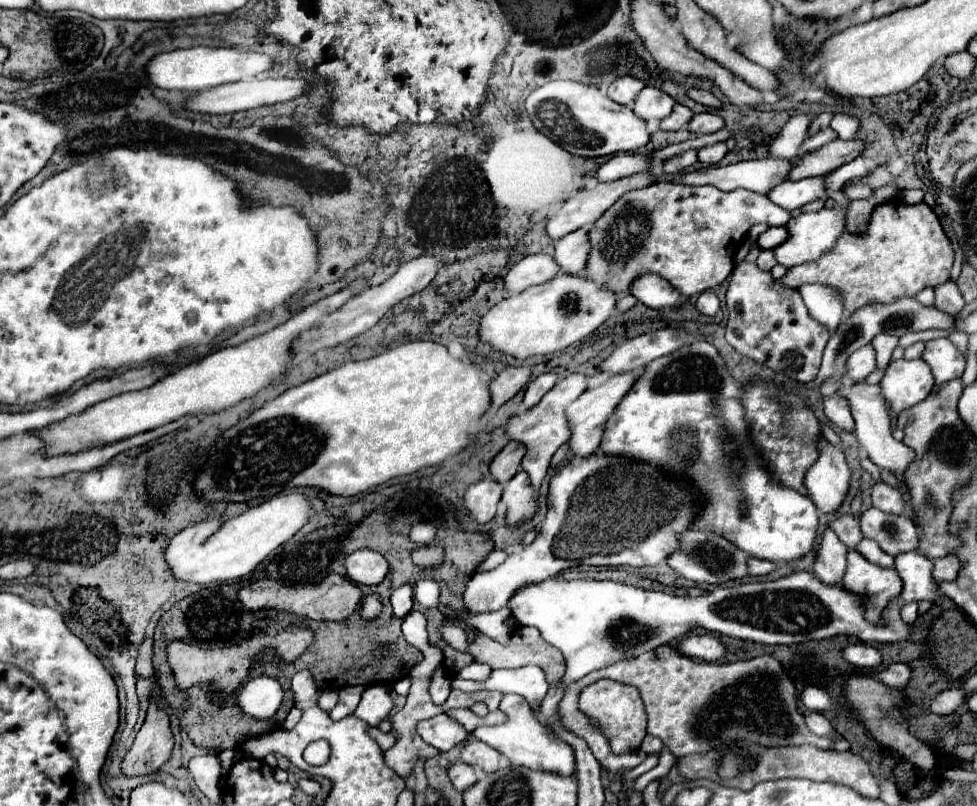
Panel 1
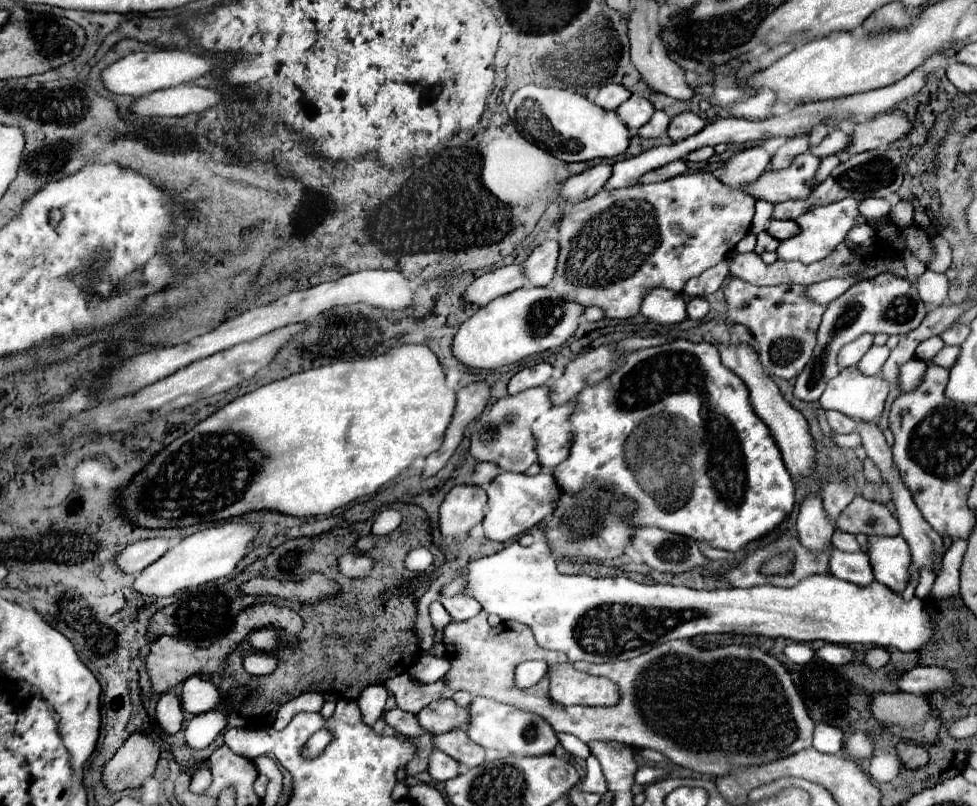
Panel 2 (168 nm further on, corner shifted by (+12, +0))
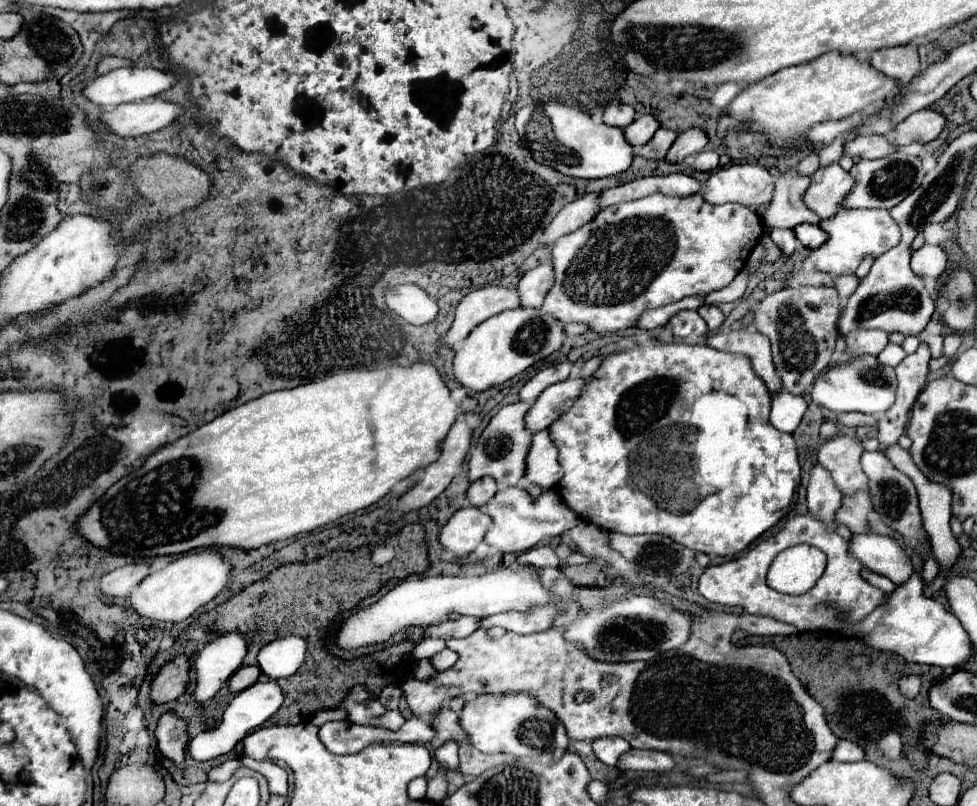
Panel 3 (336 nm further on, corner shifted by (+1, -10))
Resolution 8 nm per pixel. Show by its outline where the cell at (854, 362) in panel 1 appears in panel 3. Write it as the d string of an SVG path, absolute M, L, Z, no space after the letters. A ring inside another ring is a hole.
M866 330L866 332L850 332L846 336L850 354L874 354L878 356L888 344L888 334L882 330Z

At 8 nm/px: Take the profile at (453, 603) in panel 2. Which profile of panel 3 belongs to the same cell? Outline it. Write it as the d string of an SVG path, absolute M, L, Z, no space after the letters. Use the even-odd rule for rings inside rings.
M460 616L456 620L446 620L442 624L424 628L424 634L422 636L424 638L444 638L444 640L450 640L450 638L466 638L478 626L480 626L480 620L478 618L474 618L474 616Z

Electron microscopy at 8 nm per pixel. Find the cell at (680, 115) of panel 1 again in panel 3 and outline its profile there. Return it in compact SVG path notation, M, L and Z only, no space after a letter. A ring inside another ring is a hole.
M658 128L658 132L652 136L652 140L648 144L644 144L638 154L644 156L644 158L652 158L652 160L664 160L666 152L670 150L670 146L676 140L676 136L678 134L674 130Z

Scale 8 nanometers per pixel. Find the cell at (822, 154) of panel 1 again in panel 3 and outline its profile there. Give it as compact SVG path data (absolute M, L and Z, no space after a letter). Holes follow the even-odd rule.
M930 108L918 110L896 126L894 142L898 146L908 146L912 142L930 142L940 136L940 132L944 130L944 124L946 124L944 114Z

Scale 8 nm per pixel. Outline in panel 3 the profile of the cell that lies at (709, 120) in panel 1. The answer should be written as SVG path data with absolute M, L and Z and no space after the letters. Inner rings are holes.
M690 128L690 130L678 134L674 144L670 146L670 152L666 154L666 160L672 164L682 162L684 158L688 158L692 154L702 152L706 148L706 144L708 144L706 134L700 128Z

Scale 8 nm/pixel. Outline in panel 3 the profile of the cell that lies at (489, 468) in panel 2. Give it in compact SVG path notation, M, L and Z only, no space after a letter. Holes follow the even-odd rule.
M484 476L482 480L476 480L468 486L466 490L466 498L470 502L470 506L476 506L476 508L482 508L488 504L488 500L496 494L496 482L488 476Z

